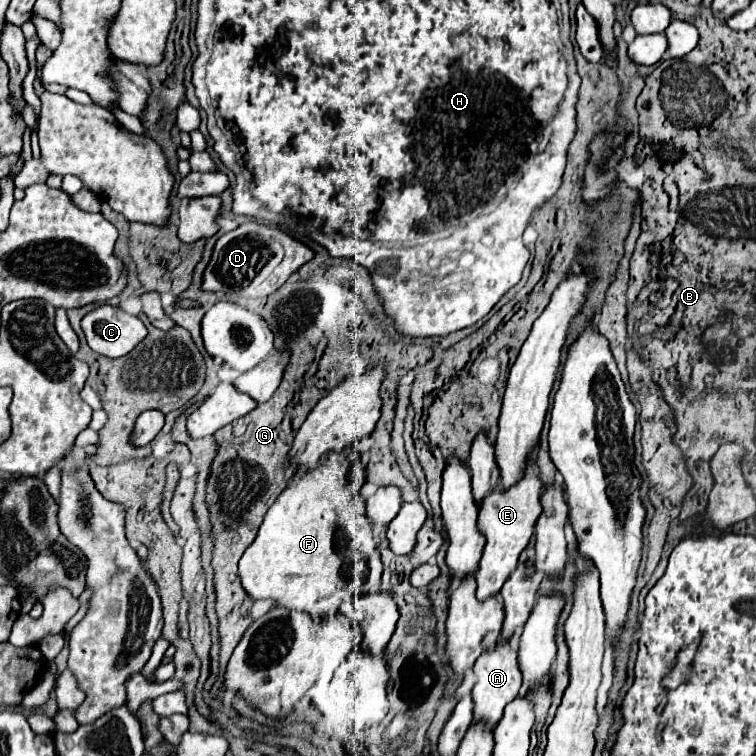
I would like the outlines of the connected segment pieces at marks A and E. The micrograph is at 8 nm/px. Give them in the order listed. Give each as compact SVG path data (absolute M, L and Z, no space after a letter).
M499 641L493 651L481 653L481 659L475 661L477 683L473 687L473 701L475 701L475 721L483 719L489 727L495 727L503 717L503 709L509 701L519 695L521 687L521 671L517 663L517 651L511 647L509 641Z
M535 453L527 457L525 463L525 473L521 475L521 481L517 485L511 485L505 489L501 483L495 485L495 489L481 501L479 505L479 529L487 537L483 557L479 561L479 571L477 571L477 599L483 601L491 595L497 595L507 581L509 573L517 567L519 553L527 547L533 527L537 517L541 515L541 479L539 479L539 469L535 463Z

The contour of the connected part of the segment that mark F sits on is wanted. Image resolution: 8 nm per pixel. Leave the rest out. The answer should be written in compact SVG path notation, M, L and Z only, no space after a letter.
M355 445L341 453L329 453L317 469L295 477L277 497L275 505L269 507L257 539L245 549L239 561L239 575L243 589L249 597L273 599L277 605L287 609L307 611L315 617L329 617L337 613L349 595L365 595L377 591L381 585L383 563L373 537L371 521L365 515L365 499L359 497L361 485L351 485L351 455L359 457Z

